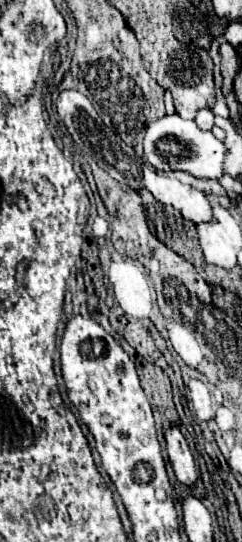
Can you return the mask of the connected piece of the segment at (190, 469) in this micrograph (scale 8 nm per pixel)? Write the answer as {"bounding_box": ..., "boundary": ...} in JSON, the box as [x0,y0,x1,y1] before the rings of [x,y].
{"bounding_box":[164,427,198,487],"boundary":[[[170,427],[170,429],[166,429],[164,437],[166,437],[166,451],[168,451],[170,463],[174,467],[176,479],[186,487],[194,487],[194,483],[198,481],[196,465],[194,465],[192,453],[190,453],[190,447],[188,447],[186,439],[182,437],[180,429]]]}

